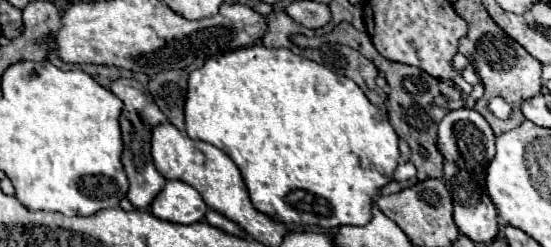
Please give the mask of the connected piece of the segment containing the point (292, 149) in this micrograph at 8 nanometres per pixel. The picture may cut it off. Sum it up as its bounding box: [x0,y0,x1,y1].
[184,46,400,230]

